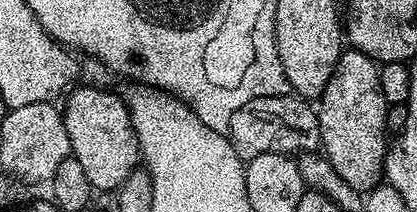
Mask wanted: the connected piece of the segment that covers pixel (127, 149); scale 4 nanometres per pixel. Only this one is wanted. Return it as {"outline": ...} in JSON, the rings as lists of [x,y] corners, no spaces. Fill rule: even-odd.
{"outline":[[[75,89],[67,94],[68,106],[63,106],[62,109],[72,148],[71,156],[76,157],[80,166],[85,169],[86,179],[90,179],[93,190],[115,191],[142,161],[140,144],[132,126],[128,106],[125,105],[123,96],[119,92],[107,93],[104,89]]]}

